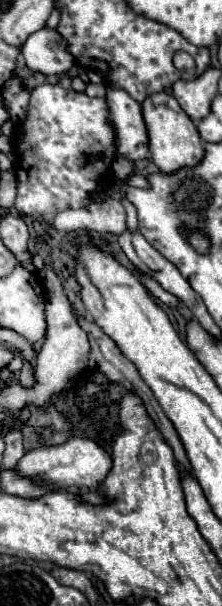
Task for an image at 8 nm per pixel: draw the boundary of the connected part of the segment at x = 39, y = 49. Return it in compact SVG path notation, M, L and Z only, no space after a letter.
M41 29L25 41L21 53L29 69L45 75L61 75L75 63L65 47L65 39L55 29Z

